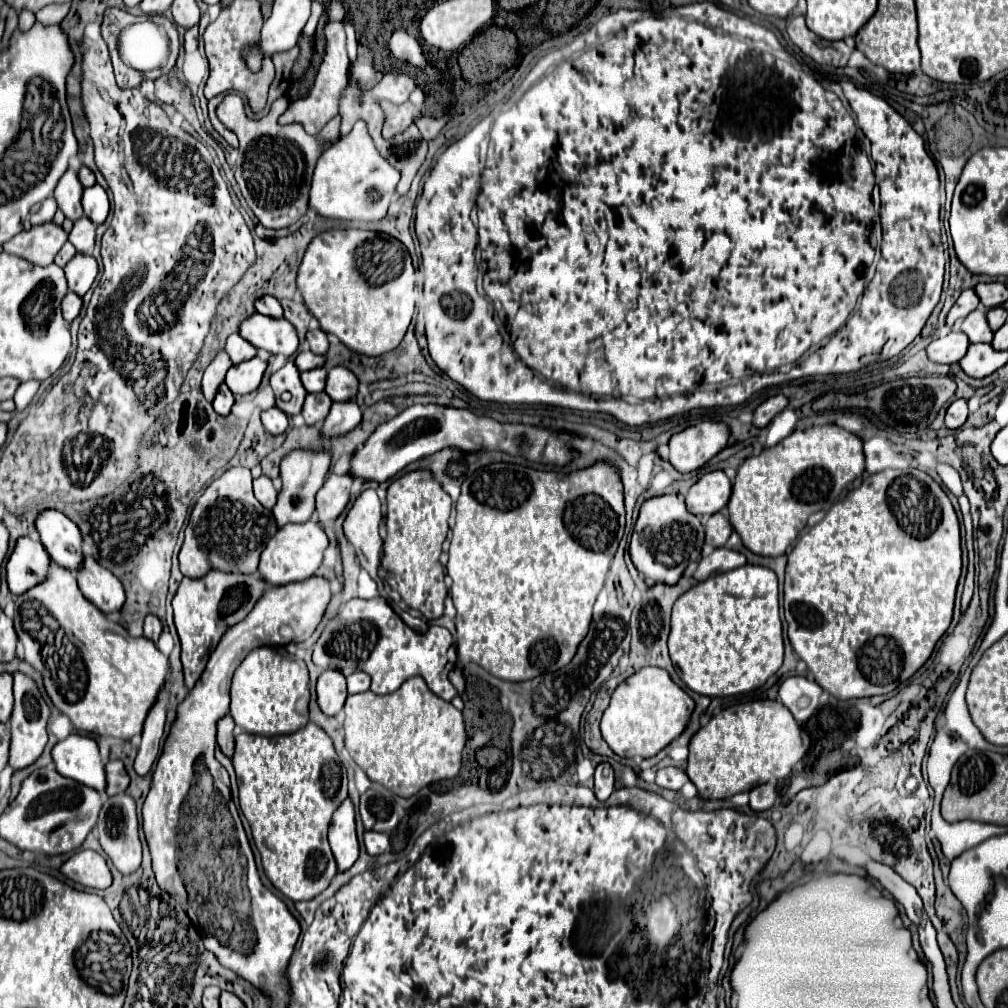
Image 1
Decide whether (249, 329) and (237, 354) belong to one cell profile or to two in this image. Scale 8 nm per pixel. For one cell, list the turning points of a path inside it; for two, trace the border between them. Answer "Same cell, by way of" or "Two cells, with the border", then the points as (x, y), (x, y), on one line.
Two cells, with the border (237, 333), (242, 338), (244, 338), (244, 340), (250, 342), (250, 344), (252, 344), (254, 348), (257, 348), (257, 351), (259, 353)

